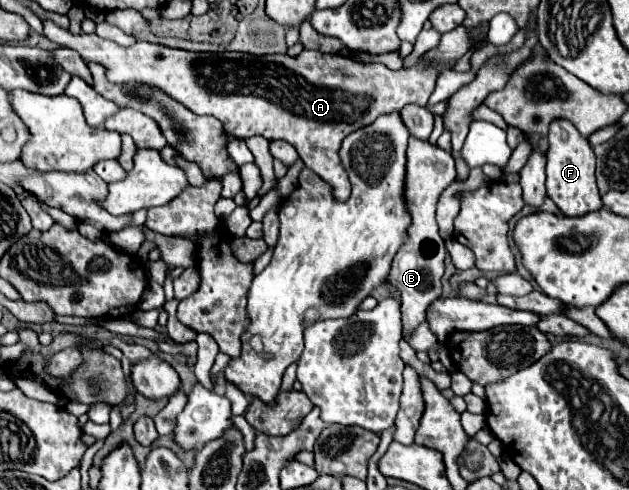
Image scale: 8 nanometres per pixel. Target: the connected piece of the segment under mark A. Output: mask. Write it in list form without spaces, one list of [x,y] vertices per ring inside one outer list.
[[[42,19],[44,35],[62,45],[78,51],[84,61],[96,61],[106,65],[106,77],[112,83],[146,83],[162,89],[172,99],[186,105],[196,115],[212,115],[220,119],[228,135],[236,139],[248,139],[254,135],[262,135],[268,141],[286,141],[296,147],[300,159],[306,167],[310,167],[322,181],[332,187],[336,201],[346,201],[350,197],[350,181],[348,173],[342,167],[338,157],[340,143],[354,129],[362,129],[376,121],[376,117],[400,111],[402,107],[414,103],[426,107],[428,97],[434,91],[436,79],[440,71],[430,69],[430,65],[416,65],[412,69],[392,71],[380,63],[360,65],[354,61],[344,61],[338,55],[328,55],[322,51],[302,51],[298,57],[290,55],[250,55],[250,53],[190,53],[180,49],[170,49],[154,43],[134,43],[130,47],[120,47],[114,41],[100,39],[96,33],[72,33],[70,29],[58,27],[50,19]]]

